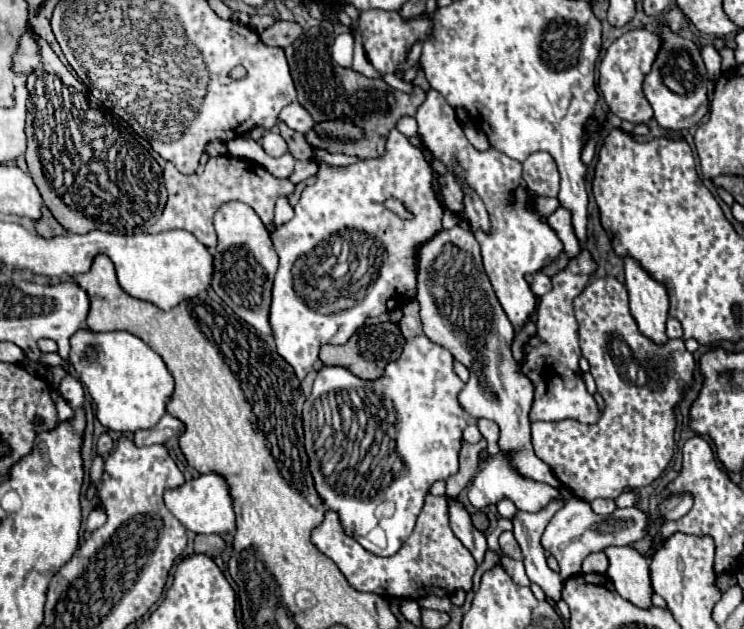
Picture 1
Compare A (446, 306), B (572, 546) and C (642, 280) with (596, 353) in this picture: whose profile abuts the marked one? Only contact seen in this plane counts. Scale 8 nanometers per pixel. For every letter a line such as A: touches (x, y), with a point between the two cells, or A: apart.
A: touches (539, 457)
B: touches (582, 499)
C: touches (635, 319)

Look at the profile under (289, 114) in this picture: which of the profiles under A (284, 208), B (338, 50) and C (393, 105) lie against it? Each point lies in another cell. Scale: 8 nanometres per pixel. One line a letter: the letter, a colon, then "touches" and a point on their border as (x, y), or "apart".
A: apart
B: apart
C: touches (306, 111)

